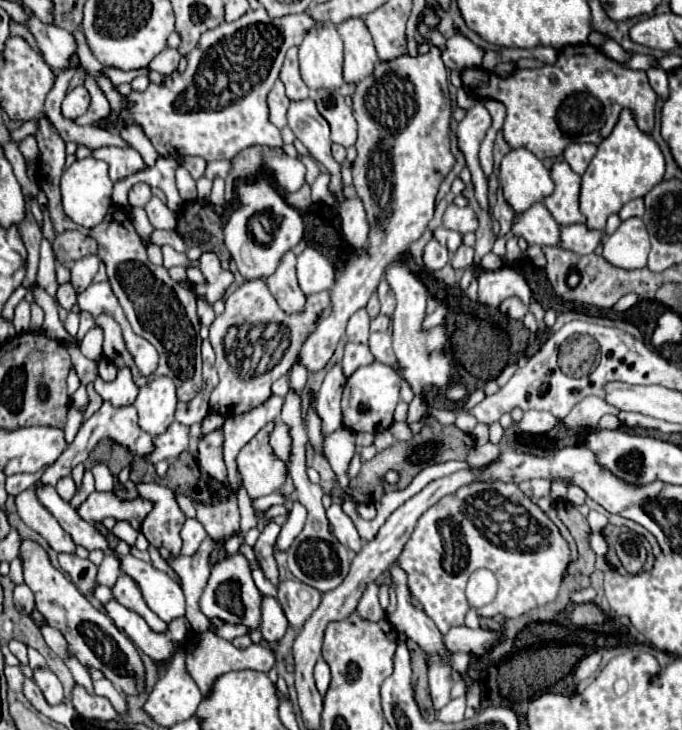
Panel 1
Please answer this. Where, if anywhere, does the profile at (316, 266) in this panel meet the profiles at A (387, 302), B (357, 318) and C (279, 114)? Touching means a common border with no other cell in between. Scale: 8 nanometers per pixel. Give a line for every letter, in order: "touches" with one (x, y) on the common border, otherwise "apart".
A: apart
B: apart
C: apart

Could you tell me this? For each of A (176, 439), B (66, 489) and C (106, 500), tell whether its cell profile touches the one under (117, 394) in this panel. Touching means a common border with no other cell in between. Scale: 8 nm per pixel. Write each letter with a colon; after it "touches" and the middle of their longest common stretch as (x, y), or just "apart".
A: apart
B: apart
C: apart

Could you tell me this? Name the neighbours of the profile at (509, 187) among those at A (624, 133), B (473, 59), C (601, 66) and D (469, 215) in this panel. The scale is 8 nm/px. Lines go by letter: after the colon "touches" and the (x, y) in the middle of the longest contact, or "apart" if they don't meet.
A: apart
B: apart
C: touches (529, 151)
D: apart

